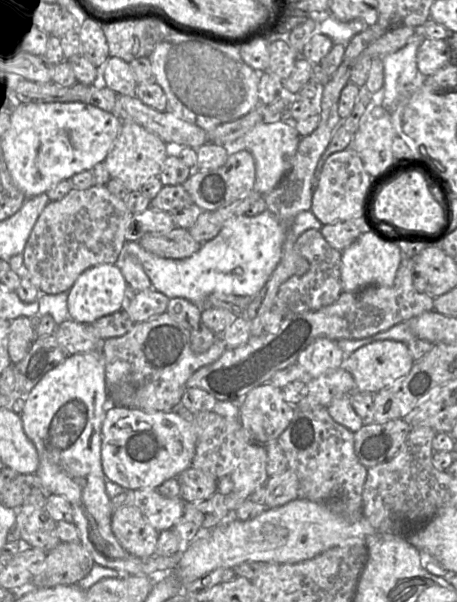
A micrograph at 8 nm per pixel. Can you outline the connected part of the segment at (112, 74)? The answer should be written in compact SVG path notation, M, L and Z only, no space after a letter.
M108 57L102 67L97 68L93 84L105 86L117 95L135 96L136 81L129 64L116 57Z

